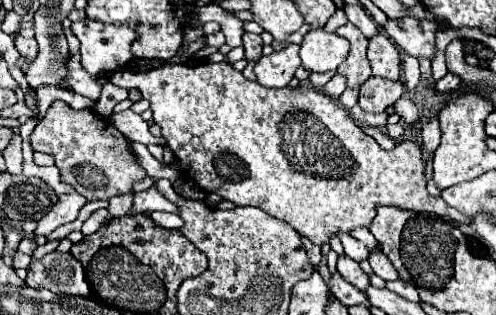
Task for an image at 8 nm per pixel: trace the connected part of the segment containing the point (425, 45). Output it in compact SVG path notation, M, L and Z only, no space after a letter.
M411 16L387 20L383 24L383 32L389 34L389 38L397 42L401 50L405 50L411 56L425 56L429 60L435 56L437 28L439 26L433 24L431 20L419 20Z

